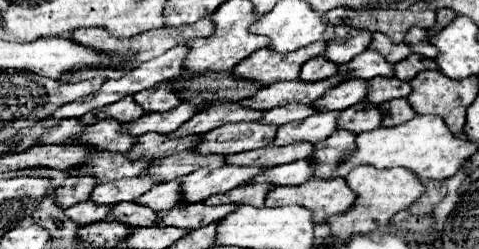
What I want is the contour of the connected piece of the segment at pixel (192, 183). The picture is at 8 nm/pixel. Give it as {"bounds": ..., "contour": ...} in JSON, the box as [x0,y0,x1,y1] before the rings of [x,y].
{"bounds":[179,165,263,203],"contour":[[[223,165],[219,169],[199,169],[191,175],[185,175],[179,179],[181,195],[185,197],[185,203],[199,203],[215,193],[227,193],[239,185],[245,185],[255,175],[263,173],[263,167],[235,167],[235,165]]]}

